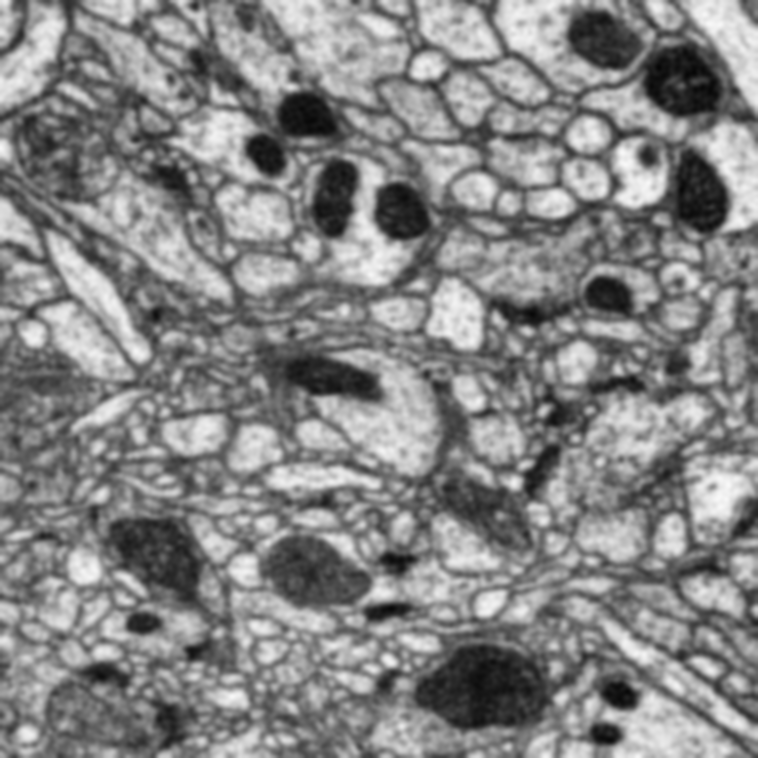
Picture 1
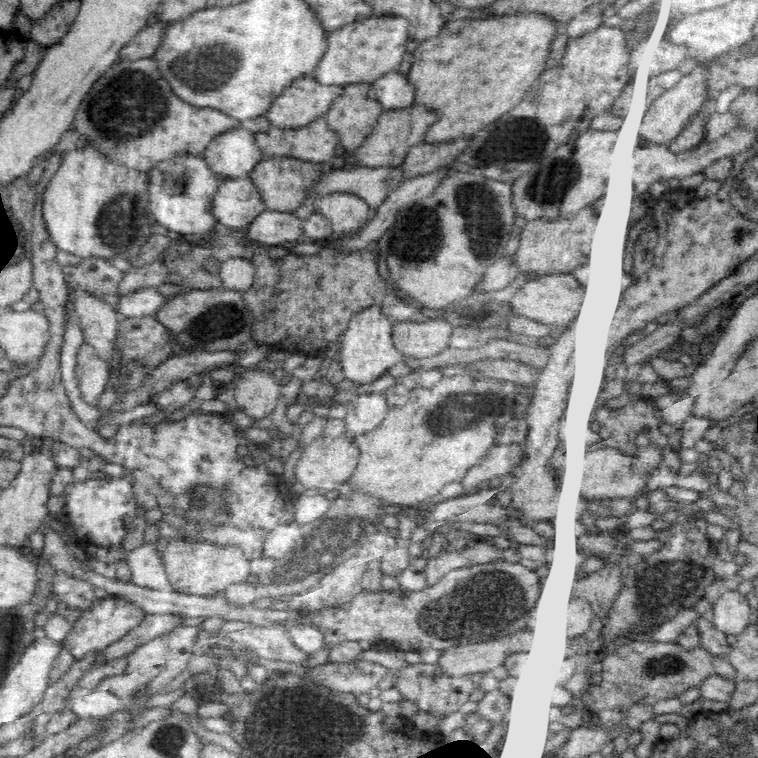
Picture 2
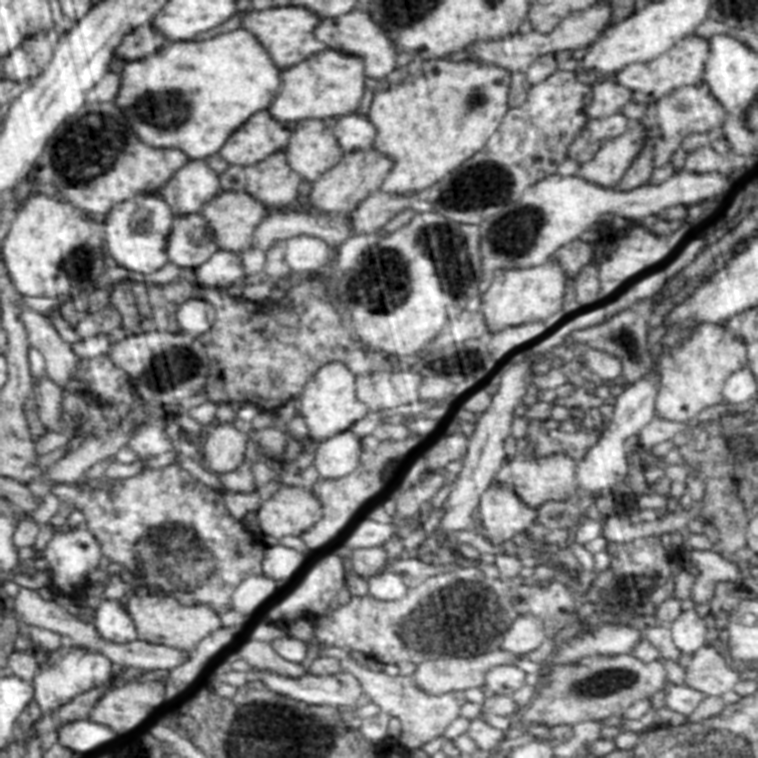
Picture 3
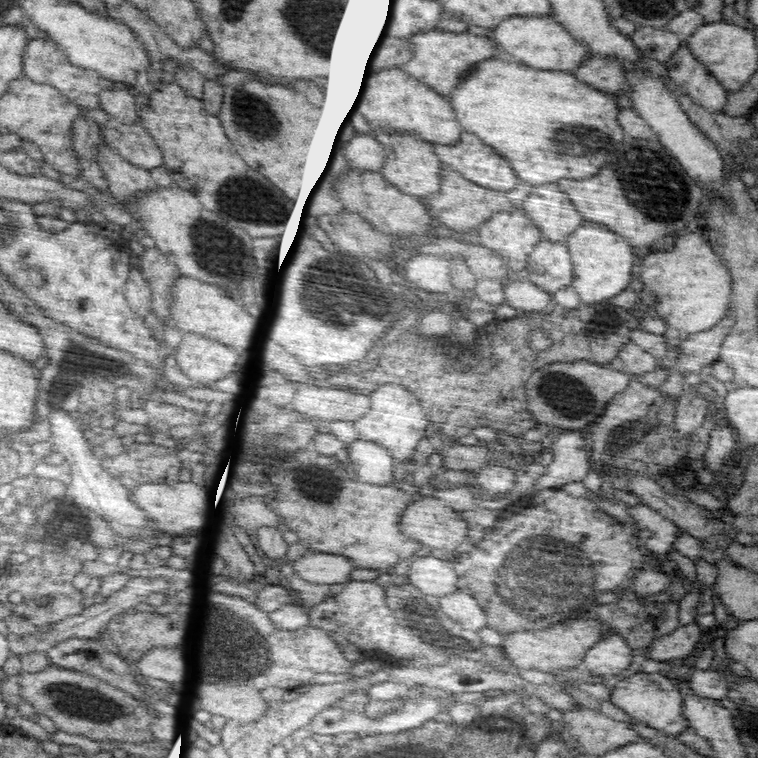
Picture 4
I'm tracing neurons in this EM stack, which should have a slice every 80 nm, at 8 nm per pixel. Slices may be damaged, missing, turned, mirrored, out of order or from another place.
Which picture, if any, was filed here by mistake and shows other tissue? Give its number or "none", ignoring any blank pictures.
none

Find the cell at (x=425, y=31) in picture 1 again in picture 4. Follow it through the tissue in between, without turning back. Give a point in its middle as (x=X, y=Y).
(x=391, y=101)

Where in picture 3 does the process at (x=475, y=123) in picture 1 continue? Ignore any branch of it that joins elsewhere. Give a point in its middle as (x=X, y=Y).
(x=312, y=150)

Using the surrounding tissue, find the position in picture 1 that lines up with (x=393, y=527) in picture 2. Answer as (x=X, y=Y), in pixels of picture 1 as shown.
(x=432, y=502)

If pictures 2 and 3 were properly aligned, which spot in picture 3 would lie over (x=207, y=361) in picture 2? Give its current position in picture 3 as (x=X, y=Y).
(x=169, y=407)

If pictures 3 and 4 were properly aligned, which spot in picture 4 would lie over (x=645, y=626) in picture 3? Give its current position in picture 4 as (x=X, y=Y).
(x=32, y=640)

